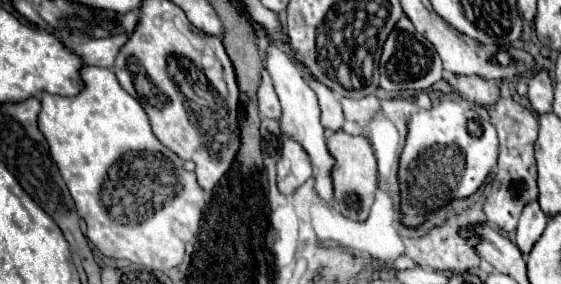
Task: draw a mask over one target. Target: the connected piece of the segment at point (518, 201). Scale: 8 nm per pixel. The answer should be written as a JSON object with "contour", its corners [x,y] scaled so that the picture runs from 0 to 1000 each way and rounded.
{"contour":[[[891,345],[873,394],[873,423],[888,458],[891,486],[891,542],[884,620],[877,634],[877,669],[863,711],[866,775],[891,803],[895,817],[916,817],[923,768],[934,739],[934,718],[959,704],[959,655],[955,655],[955,556],[952,556],[952,507],[959,479],[959,415],[948,387],[930,380],[913,345]]]}

